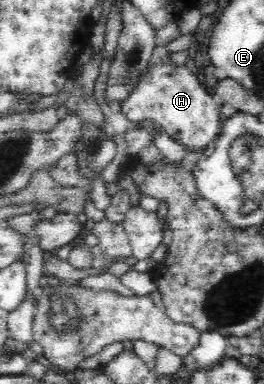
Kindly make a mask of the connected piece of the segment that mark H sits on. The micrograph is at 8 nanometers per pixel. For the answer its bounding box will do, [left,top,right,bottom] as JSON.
[121,62,222,153]

